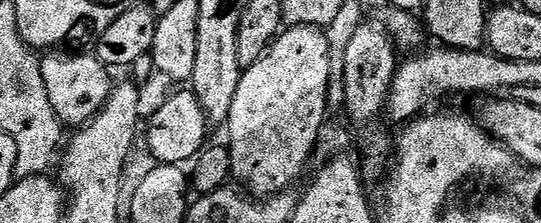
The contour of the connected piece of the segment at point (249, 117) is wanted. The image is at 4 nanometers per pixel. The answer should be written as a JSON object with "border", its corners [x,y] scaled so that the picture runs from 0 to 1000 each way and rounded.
{"border":[[[534,121],[519,139],[512,179],[495,211],[495,233],[470,296],[444,327],[440,408],[433,422],[433,475],[425,475],[421,632],[418,659],[429,731],[427,803],[445,807],[468,843],[475,883],[499,883],[530,861],[540,821],[562,771],[591,632],[591,592],[603,570],[599,516],[606,502],[606,372],[614,309],[614,229],[606,202],[606,148],[590,121]]]}

